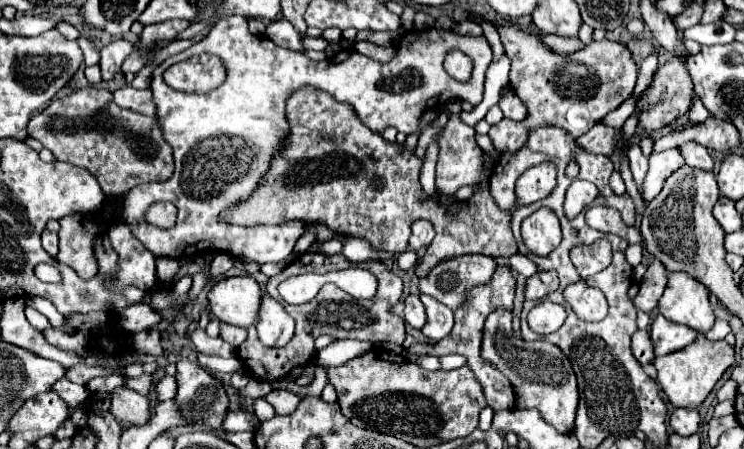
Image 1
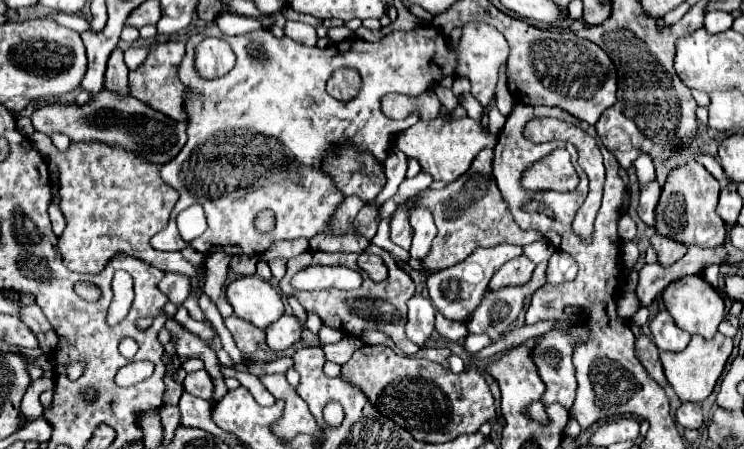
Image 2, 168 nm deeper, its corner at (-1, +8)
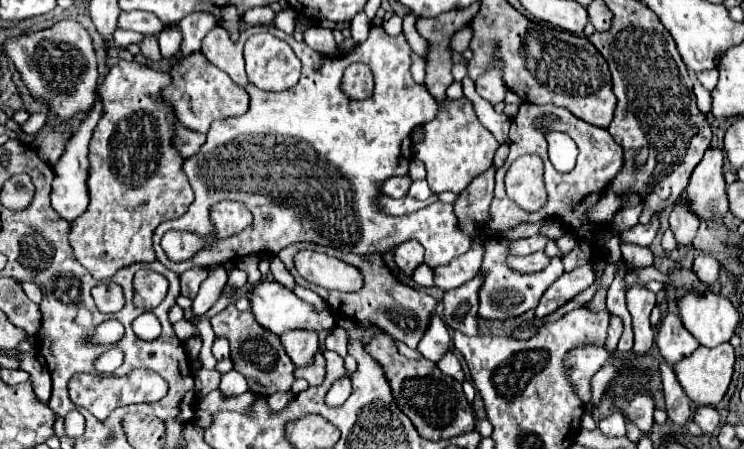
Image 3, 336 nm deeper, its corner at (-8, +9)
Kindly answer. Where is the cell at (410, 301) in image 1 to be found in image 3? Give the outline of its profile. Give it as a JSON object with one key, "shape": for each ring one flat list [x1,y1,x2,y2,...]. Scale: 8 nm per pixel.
{"shape":[[433,312,431,320,429,320,429,328,425,330,417,350,431,362,437,362,437,356,441,356,441,352,445,352,445,348,451,346,451,334,449,328,445,326,445,322,441,320,441,316,437,312]]}

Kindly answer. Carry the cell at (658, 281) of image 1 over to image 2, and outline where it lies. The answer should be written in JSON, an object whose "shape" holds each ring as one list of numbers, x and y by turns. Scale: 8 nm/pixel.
{"shape":[[654,233,650,241,652,241,652,247,658,251,658,263,662,263,664,267,672,265,680,257,684,257,684,253,688,249,686,245,678,245,678,241,670,241,668,237,662,237,660,233]]}

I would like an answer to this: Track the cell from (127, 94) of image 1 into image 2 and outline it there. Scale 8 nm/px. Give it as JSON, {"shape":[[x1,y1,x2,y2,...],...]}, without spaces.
{"shape":[[166,41,160,45,154,45,146,57,146,61,130,71,130,93,140,99,142,103,150,105,152,109,168,115,170,119,176,121,186,121,186,111,184,111,184,101,188,95,188,89,184,87,184,83,178,79,178,67,182,63,186,49,182,41]]}

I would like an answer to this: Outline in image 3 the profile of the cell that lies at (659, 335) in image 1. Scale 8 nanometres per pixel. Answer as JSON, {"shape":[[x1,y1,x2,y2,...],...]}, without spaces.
{"shape":[[665,314,661,324,657,326,657,338,655,344,661,352,661,356,669,362,675,364,683,358,687,358,691,352,697,350,699,342,685,330,681,324,681,318,677,314]]}

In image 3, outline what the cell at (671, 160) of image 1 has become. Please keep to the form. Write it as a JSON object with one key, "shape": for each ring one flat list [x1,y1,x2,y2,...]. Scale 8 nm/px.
{"shape":[[695,80,695,84,693,84,693,88,695,88,695,96,697,96,697,104,699,104,699,110,703,112,703,114,709,114,711,112,711,94]]}

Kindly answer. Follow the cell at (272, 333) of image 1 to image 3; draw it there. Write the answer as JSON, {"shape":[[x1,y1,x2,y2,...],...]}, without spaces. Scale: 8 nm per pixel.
{"shape":[[289,330,279,338,281,338,285,352,295,362,295,366,309,364,313,360,313,354,319,352,317,334,311,330]]}

